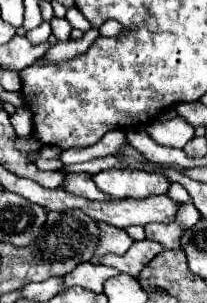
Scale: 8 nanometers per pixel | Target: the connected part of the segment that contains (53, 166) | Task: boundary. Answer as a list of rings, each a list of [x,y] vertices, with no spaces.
[[[40,152],[36,153],[35,165],[42,171],[58,171],[64,164],[60,160],[46,160],[40,157]]]

